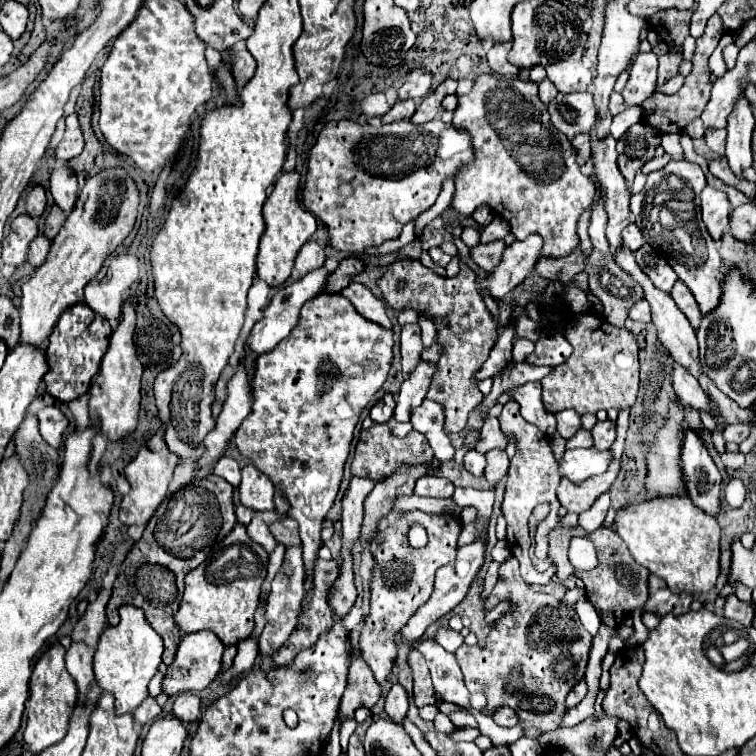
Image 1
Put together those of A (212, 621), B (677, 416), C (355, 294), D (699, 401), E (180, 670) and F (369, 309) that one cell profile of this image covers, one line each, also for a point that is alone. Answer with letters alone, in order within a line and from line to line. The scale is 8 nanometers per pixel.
A
B
C F
D
E

